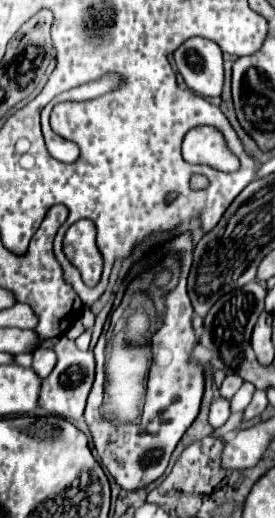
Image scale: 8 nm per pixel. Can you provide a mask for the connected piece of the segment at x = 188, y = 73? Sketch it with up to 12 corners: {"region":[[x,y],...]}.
{"region":[[185,40],[173,54],[185,84],[207,98],[223,88],[221,48]]}

